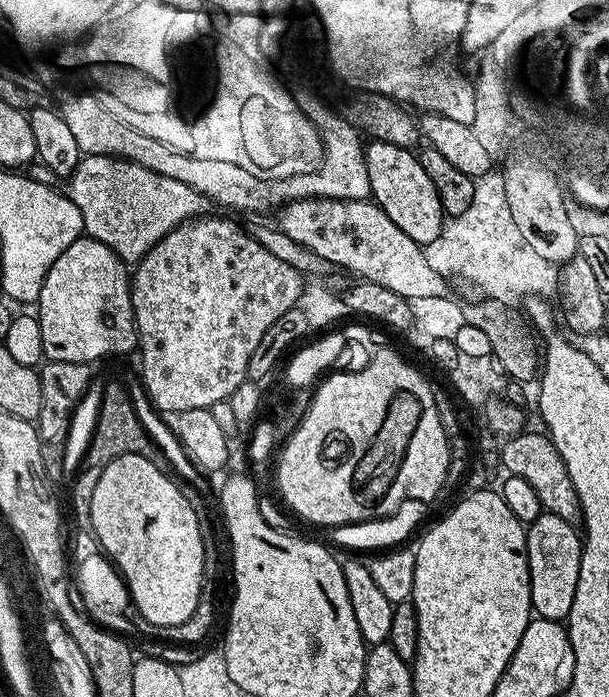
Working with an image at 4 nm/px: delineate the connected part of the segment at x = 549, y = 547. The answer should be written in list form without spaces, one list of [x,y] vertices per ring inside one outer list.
[[[545,518],[530,529],[528,545],[532,551],[532,589],[537,617],[548,626],[567,625],[578,598],[578,586],[582,586],[585,537],[574,534],[566,522]]]

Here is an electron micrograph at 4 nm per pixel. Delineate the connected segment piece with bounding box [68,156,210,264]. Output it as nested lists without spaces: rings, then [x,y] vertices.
[[[85,156],[68,189],[68,197],[83,218],[85,233],[126,264],[136,263],[187,215],[210,206],[207,197],[184,182],[164,179],[133,163],[107,157]]]

